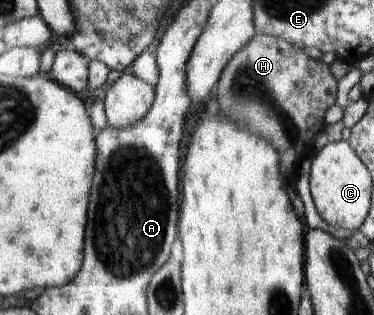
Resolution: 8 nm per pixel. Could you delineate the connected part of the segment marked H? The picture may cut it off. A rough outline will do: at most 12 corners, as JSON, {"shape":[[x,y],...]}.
{"shape":[[256,31],[223,68],[223,113],[275,145],[281,177],[335,109],[327,64]]}

